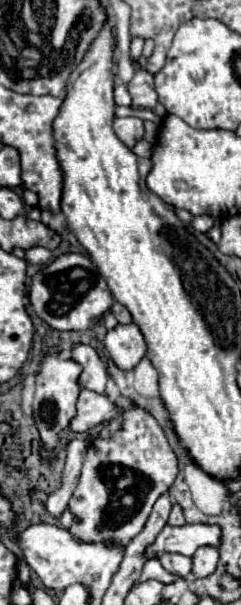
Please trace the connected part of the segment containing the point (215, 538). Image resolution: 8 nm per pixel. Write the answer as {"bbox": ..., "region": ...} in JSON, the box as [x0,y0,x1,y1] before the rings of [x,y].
{"bbox":[147,523,221,559],"region":[[[187,523],[183,527],[165,527],[157,541],[147,549],[147,559],[153,559],[155,555],[161,555],[165,551],[169,553],[181,553],[181,555],[193,555],[197,547],[219,547],[221,545],[221,527],[207,525],[207,523]]]}

